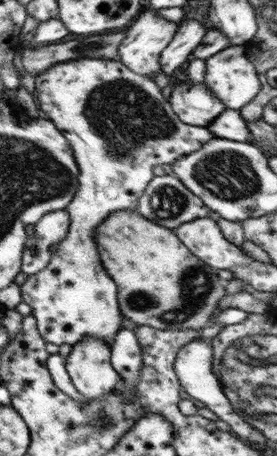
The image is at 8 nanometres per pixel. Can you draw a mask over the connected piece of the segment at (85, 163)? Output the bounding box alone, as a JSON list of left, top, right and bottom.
[19,58,213,347]

